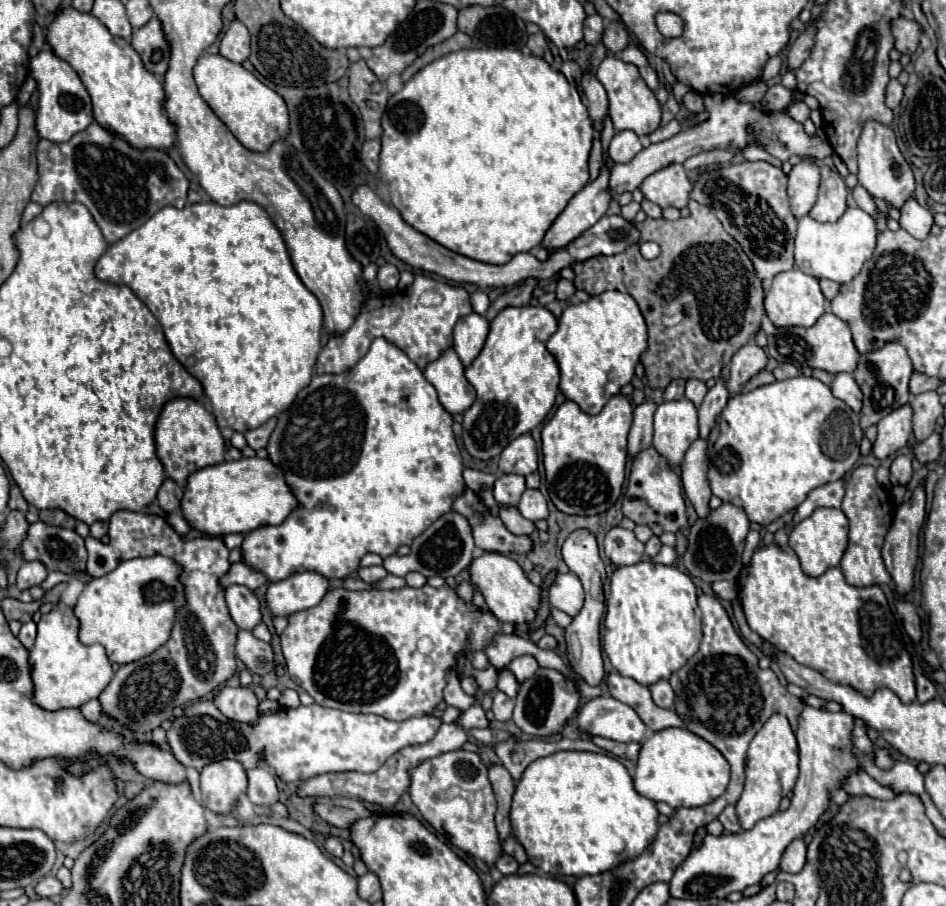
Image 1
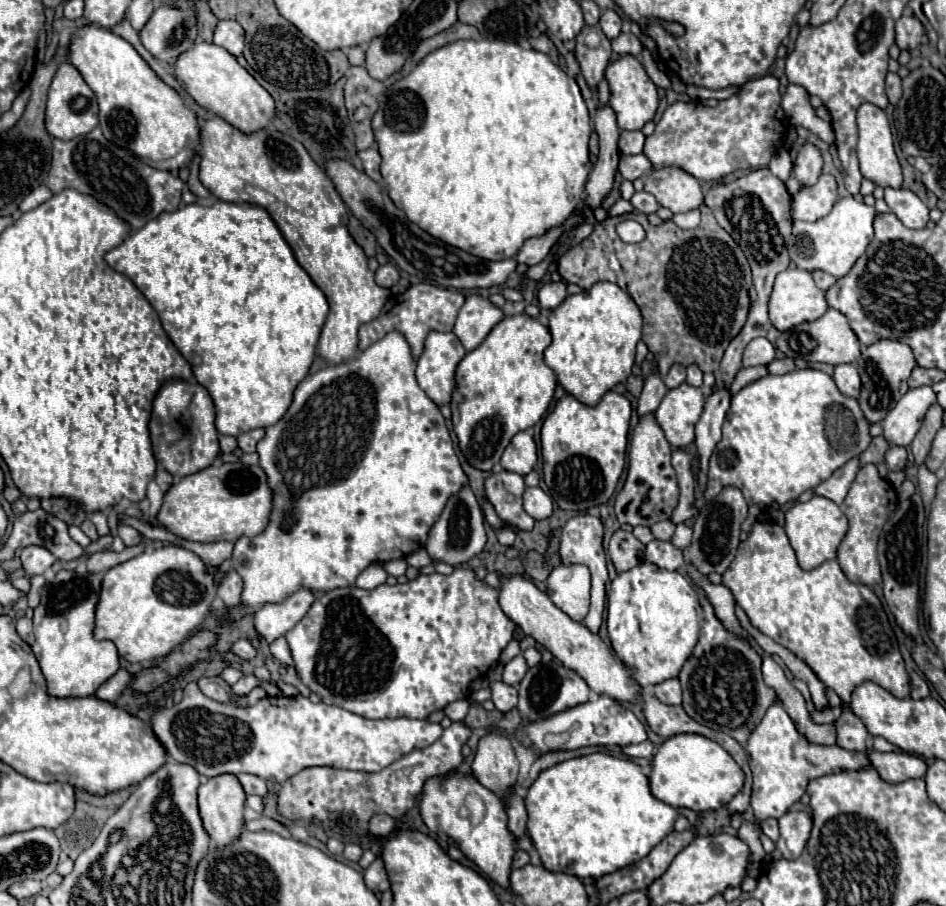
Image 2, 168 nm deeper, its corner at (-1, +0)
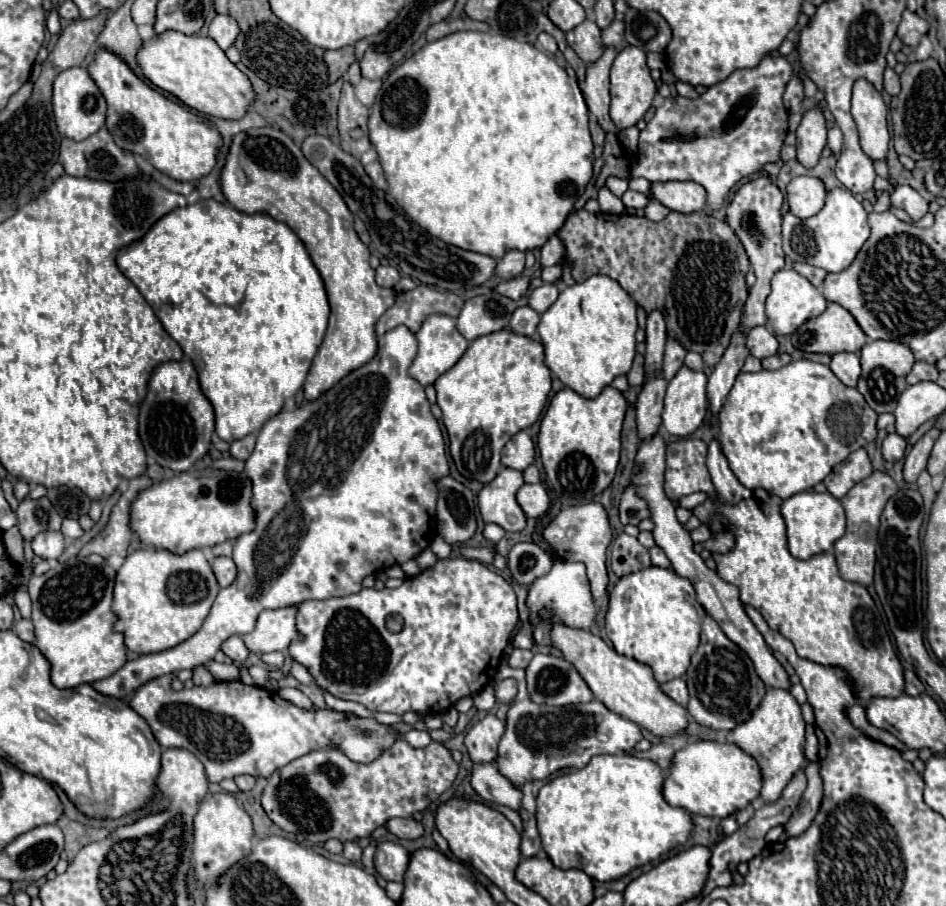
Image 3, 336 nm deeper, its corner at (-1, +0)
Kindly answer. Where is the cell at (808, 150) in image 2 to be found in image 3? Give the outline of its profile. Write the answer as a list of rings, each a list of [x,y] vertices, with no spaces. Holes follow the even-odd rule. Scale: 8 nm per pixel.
[[[812,106],[804,112],[800,126],[796,128],[796,150],[802,166],[816,166],[824,146],[826,146],[826,118],[818,106]]]

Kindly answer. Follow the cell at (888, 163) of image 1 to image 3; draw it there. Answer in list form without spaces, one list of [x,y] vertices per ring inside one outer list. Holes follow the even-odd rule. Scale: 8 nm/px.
[[[860,78],[852,90],[852,118],[860,132],[860,146],[872,160],[886,160],[888,152],[888,120],[886,104],[880,92]]]

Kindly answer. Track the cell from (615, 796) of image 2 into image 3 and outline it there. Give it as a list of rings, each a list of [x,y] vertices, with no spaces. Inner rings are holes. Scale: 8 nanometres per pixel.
[[[630,754],[594,756],[586,764],[586,768],[550,780],[542,786],[536,798],[538,832],[548,858],[554,862],[556,868],[578,868],[586,872],[592,880],[612,882],[626,876],[630,870],[660,858],[678,844],[684,844],[694,828],[692,818],[686,810],[674,808],[664,800],[662,782],[664,774],[656,762]]]

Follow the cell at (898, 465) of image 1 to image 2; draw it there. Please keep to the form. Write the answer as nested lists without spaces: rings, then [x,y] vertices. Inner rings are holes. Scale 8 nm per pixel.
[[[890,446],[888,452],[886,452],[886,464],[888,464],[888,470],[890,470],[890,472],[900,472],[900,470],[904,470],[906,464],[908,464],[906,448]]]

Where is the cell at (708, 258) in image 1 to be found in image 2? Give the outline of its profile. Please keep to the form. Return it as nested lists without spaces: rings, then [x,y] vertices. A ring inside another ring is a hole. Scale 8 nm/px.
[[[704,204],[700,206],[700,210],[702,210],[702,224],[694,230],[682,230],[672,220],[654,226],[648,222],[646,214],[622,214],[616,218],[606,218],[602,224],[594,228],[594,232],[586,240],[570,248],[558,260],[560,276],[570,284],[580,286],[582,290],[590,290],[594,282],[604,282],[604,280],[614,282],[628,290],[632,300],[642,310],[642,318],[644,318],[642,340],[648,346],[648,350],[654,354],[658,372],[662,376],[670,370],[672,364],[682,364],[682,366],[696,364],[702,372],[716,372],[724,350],[738,336],[750,312],[748,290],[752,288],[752,274],[748,260],[740,250],[740,246],[732,240],[732,236],[716,222],[712,210],[706,208]],[[630,218],[638,220],[646,230],[646,240],[640,244],[626,244],[620,240],[616,232],[618,222]]]

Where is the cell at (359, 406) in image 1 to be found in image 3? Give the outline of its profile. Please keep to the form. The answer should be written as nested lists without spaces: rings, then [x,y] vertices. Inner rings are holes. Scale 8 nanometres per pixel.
[[[396,326],[378,338],[378,352],[368,364],[350,372],[318,400],[304,402],[296,410],[282,410],[262,426],[256,448],[244,466],[252,480],[256,528],[236,538],[232,556],[238,568],[236,580],[220,590],[204,626],[192,638],[170,650],[128,660],[106,680],[96,681],[98,692],[124,698],[156,676],[210,662],[226,638],[254,630],[262,610],[360,592],[366,576],[416,558],[430,546],[436,536],[438,488],[434,480],[448,474],[448,460],[424,386],[408,374],[416,352],[416,336],[406,326]]]

